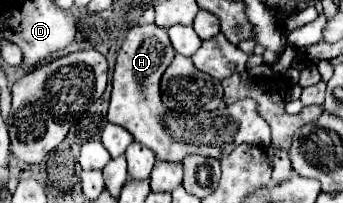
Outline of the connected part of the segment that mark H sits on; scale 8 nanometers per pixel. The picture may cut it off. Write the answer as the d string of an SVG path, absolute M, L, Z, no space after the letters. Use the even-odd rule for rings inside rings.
M156 25L132 27L116 57L112 99L106 119L110 123L128 129L138 143L154 151L156 159L172 163L180 163L186 155L204 155L222 159L242 143L260 147L270 145L270 127L258 115L256 103L252 99L242 99L216 111L198 115L178 113L164 107L160 97L160 79L166 67L172 63L174 55L176 53L170 45L166 29L160 29Z

